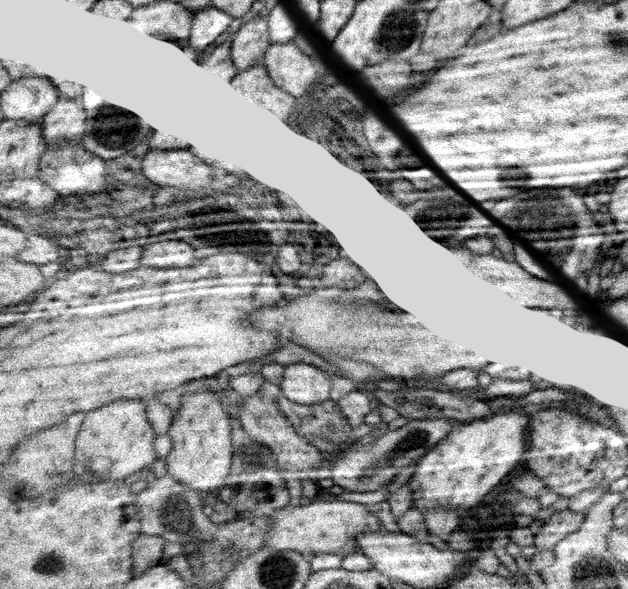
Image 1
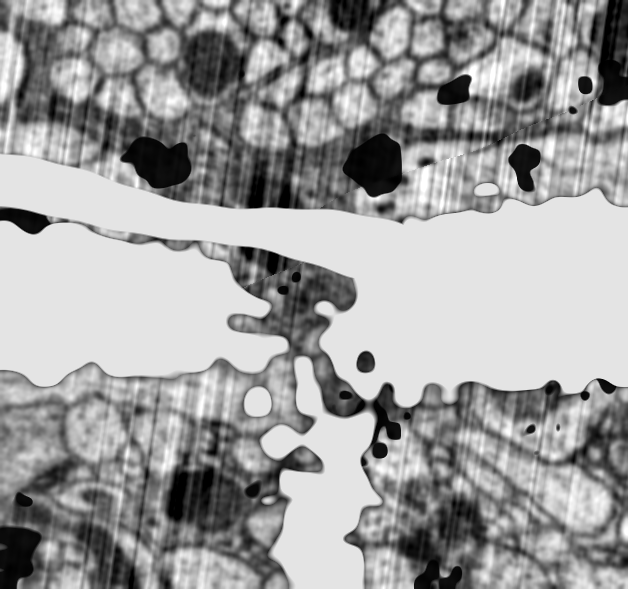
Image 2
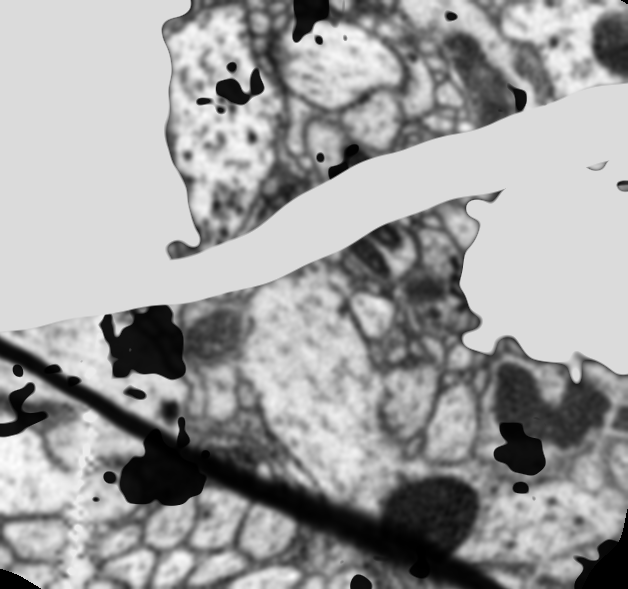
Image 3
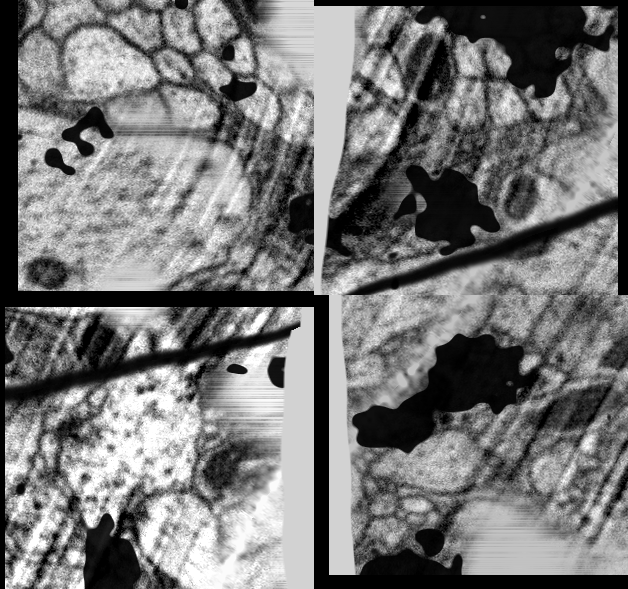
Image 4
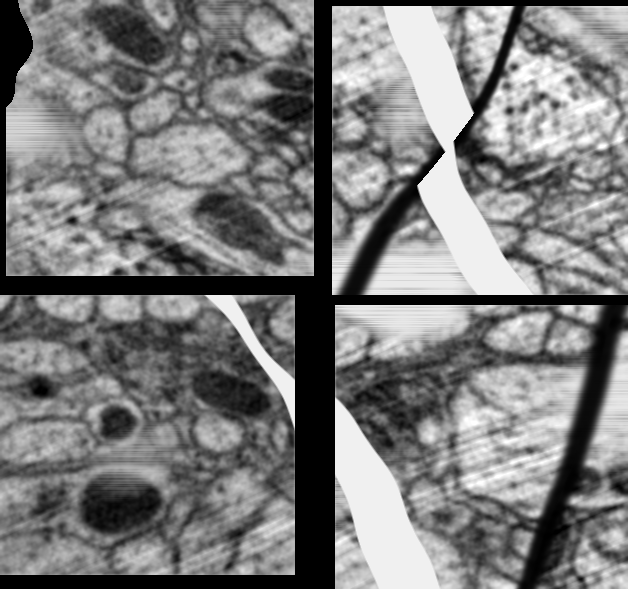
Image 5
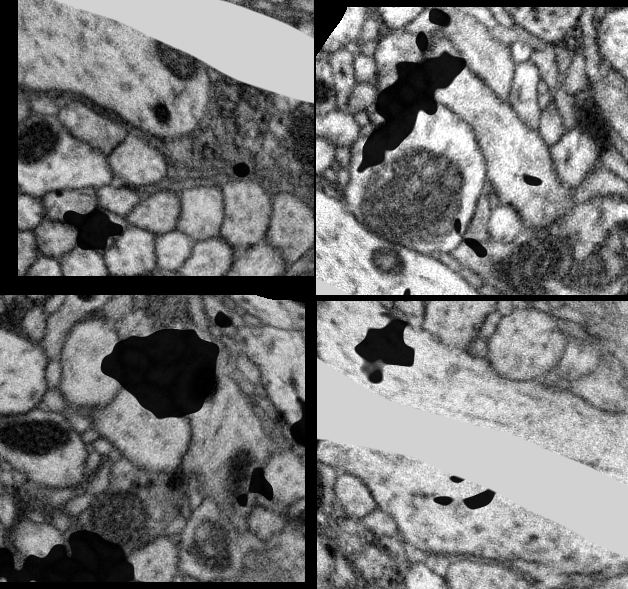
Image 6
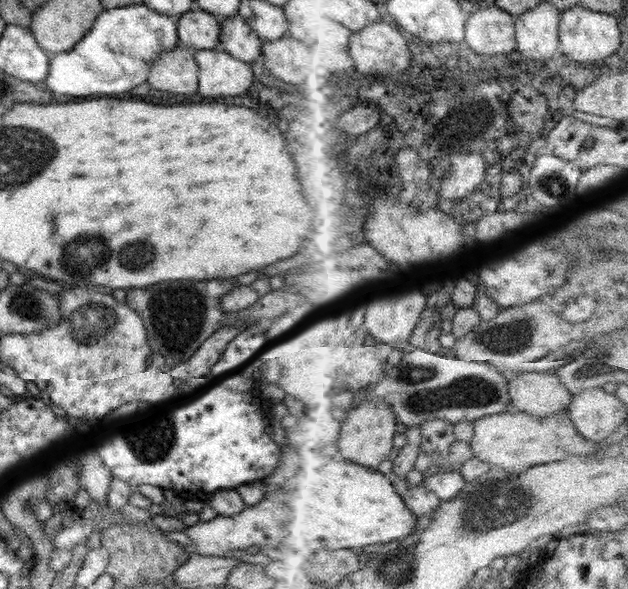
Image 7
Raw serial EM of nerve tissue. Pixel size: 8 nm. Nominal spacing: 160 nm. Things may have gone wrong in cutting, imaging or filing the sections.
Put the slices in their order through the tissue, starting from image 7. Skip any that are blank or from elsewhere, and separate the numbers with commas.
7, 5, 3, 4, 2, 6, 1

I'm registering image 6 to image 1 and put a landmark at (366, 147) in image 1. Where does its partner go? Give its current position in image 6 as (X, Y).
(202, 96)

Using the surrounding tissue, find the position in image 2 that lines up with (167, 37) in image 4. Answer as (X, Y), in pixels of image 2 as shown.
(447, 40)

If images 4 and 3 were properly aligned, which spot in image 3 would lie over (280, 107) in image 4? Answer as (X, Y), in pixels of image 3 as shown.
(204, 516)

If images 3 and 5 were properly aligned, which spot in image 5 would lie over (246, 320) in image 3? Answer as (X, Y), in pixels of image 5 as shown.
(453, 572)

